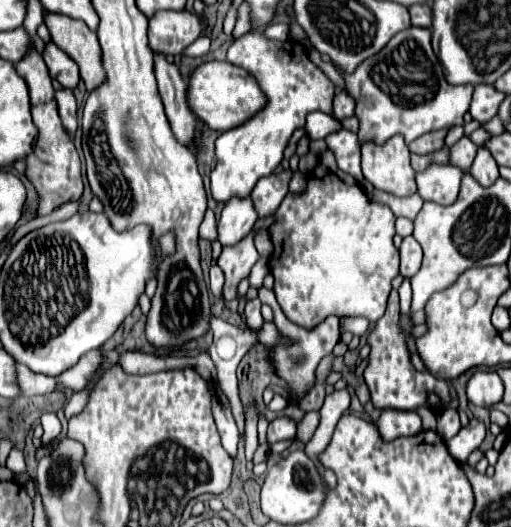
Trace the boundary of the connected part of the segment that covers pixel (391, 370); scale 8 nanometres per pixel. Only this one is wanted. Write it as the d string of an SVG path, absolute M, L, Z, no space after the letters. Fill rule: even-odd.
M397 290L391 292L385 316L377 322L375 330L369 334L369 346L371 346L369 366L365 368L363 376L365 376L365 382L367 382L369 392L371 392L371 402L377 410L393 408L393 410L415 412L419 406L425 404L429 410L439 414L449 406L449 402L451 402L449 384L445 380L439 380L439 378L431 376L431 374L417 372L411 366L409 350L405 346L405 330L399 324L399 296L397 296Z

